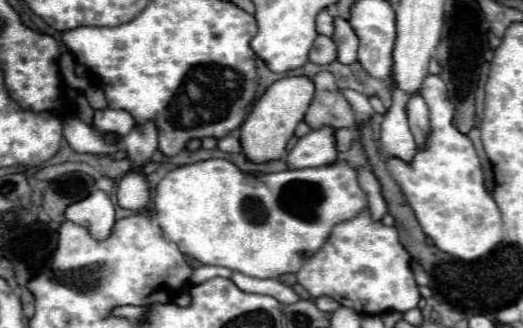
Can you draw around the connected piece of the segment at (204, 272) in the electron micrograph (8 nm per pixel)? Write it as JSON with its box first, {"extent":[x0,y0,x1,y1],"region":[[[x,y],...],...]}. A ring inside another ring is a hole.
{"extent":[190,266,232,284],"region":[[[200,266],[200,268],[194,270],[190,282],[192,282],[192,284],[202,284],[202,282],[206,282],[206,280],[210,280],[210,278],[216,278],[216,276],[220,276],[220,278],[230,278],[232,272],[230,272],[228,268],[222,268],[222,266]]]}

